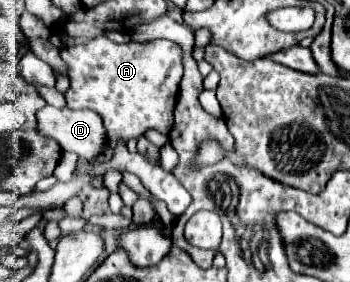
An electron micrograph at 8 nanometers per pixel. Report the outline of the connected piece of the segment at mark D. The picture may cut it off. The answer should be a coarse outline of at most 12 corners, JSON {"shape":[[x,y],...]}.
{"shape":[[45,106],[37,130],[83,160],[105,144],[93,110]]}

